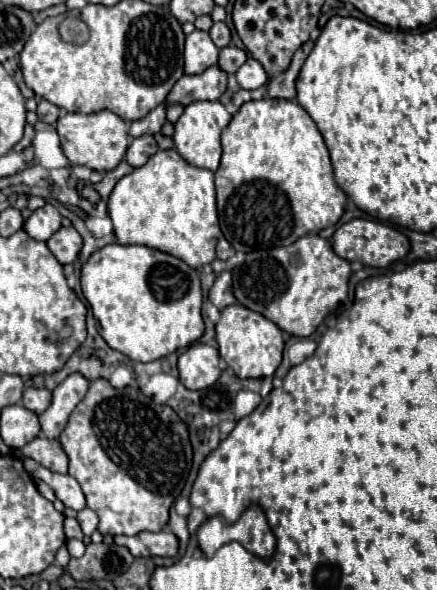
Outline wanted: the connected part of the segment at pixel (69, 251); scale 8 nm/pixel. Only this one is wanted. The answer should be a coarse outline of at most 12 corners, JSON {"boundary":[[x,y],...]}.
{"boundary":[[61,227],[47,247],[59,263],[73,263],[81,235]]}

